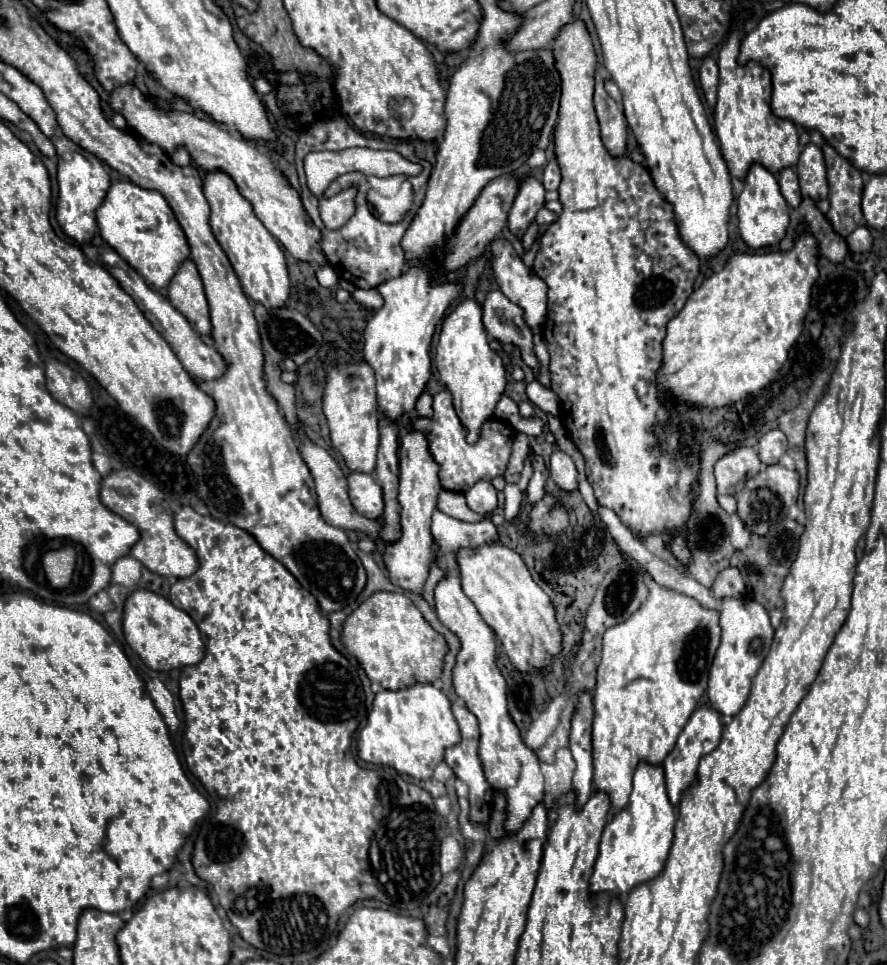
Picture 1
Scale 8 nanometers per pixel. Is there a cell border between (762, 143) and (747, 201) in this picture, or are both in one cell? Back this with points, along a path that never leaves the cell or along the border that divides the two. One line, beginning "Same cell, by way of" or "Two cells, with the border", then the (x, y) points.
Two cells, with the border (744, 181), (753, 163), (762, 164), (772, 174), (777, 175)

